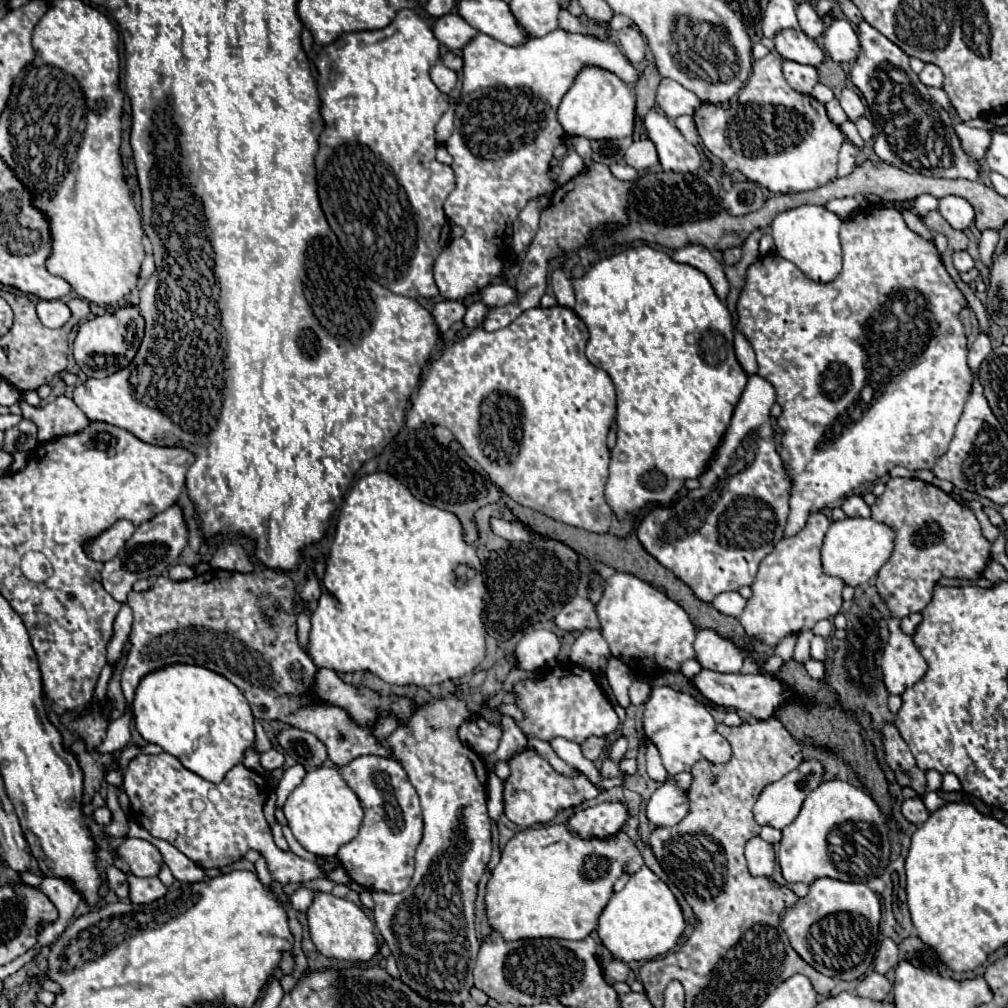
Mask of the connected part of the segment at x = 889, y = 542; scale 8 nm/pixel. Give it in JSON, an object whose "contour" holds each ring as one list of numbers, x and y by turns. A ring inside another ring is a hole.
{"contour":[[843,518,831,522,821,548,821,566,825,574,841,578,849,586,859,586,871,580,893,552,893,530,873,518]]}

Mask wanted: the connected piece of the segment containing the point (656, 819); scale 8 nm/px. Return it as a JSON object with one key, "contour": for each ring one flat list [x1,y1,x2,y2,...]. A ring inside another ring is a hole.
{"contour":[[667,780,647,802,647,818,659,828,669,828,681,822,687,814,687,792,679,790,671,780]]}

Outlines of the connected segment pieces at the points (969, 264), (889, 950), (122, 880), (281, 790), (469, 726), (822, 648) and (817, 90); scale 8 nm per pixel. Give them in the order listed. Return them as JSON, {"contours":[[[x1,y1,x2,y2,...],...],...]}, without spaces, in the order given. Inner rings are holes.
{"contours":[[[955,252,955,254,953,254,953,262,955,262,955,268,957,268,959,272,969,272,969,270,975,266,973,258,969,256,969,252]],[[885,938,879,946,879,952,877,952,877,958,875,958,875,970,879,974,887,974,889,970,893,970,899,962,899,950,897,950,897,944,889,938]],[[109,866,109,868,105,870,105,880,107,880,109,888,111,888,121,900,129,896,129,884,127,884,127,878,125,878,125,874,123,874,119,868]],[[295,764,295,766,291,766,291,768,285,770,285,774,283,774,283,778,281,778,281,782,279,782,277,790,275,790,275,794,277,794,277,806,285,804,287,796,291,794,291,790,305,778,305,772,307,770,301,764]],[[467,718,459,728,457,728,457,736,461,738,461,742,465,742,465,746,469,746,471,750,475,750,481,756,489,756,491,752,497,750,499,740,501,740,501,726,487,726,485,730,481,730,475,720]],[[815,636,811,642,811,658,823,662,827,656,827,640,821,636]],[[817,84,815,88,813,88,813,94,811,94,813,98,817,98,821,104,827,104,827,102,831,102,835,96,833,96,833,90,829,88,829,86,825,86,825,84]]]}

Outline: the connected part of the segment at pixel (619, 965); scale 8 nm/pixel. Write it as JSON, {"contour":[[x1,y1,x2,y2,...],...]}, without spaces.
{"contour":[[613,960,611,964,607,964,603,968,603,974,605,974,605,982,609,986,613,986,615,982,625,982,627,980,627,974,629,974,629,966,621,960]]}

